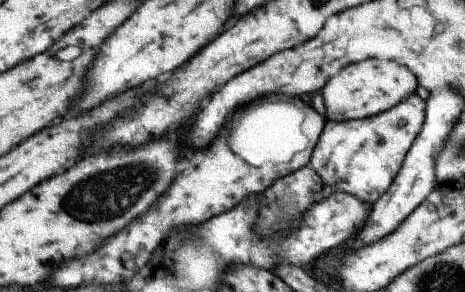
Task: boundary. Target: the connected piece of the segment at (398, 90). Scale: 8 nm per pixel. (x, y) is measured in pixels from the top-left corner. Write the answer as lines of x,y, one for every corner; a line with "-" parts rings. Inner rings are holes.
367,58
351,65
346,65
330,77
321,88
321,97
325,107
325,120
359,120
383,113
401,103
405,97
415,93
417,80
407,67
396,61
383,61

